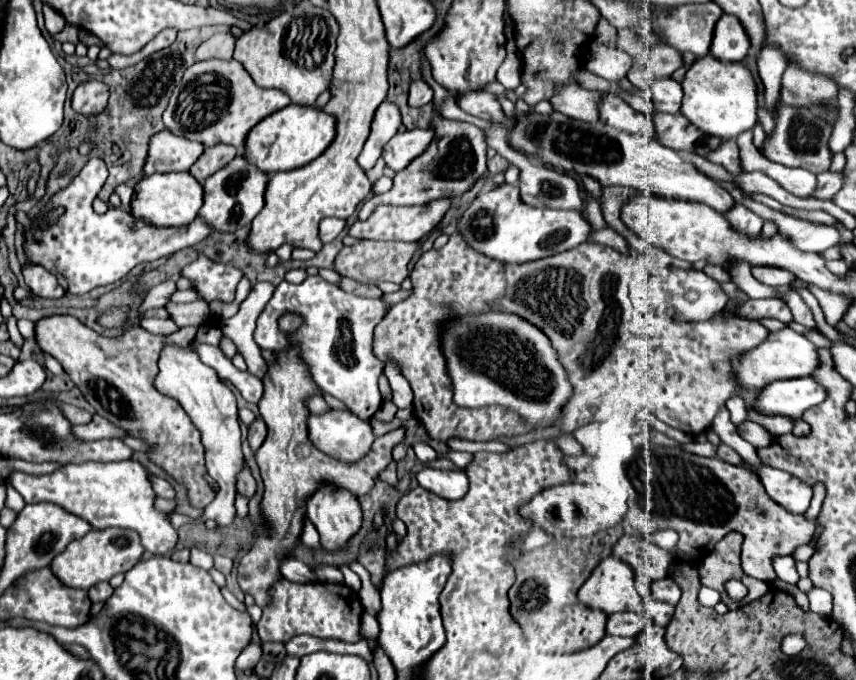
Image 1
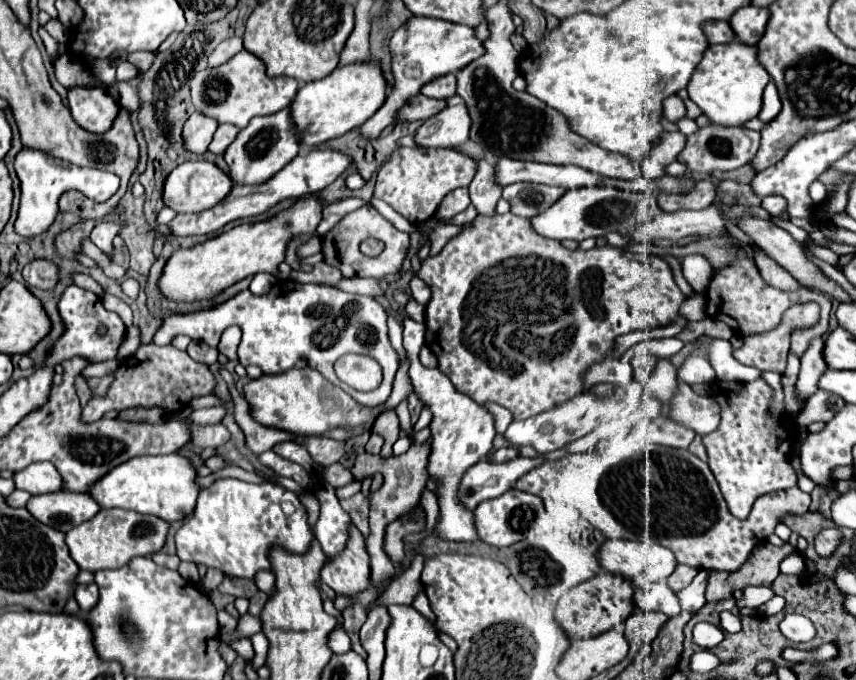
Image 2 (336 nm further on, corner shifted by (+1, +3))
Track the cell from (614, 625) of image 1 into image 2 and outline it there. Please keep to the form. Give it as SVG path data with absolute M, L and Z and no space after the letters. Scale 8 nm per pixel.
M651 583L645 589L637 589L635 605L643 611L661 611L669 617L681 613L681 603L667 583Z

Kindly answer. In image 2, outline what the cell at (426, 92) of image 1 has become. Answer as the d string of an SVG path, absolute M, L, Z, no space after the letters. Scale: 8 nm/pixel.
M445 75L437 77L435 81L429 81L425 87L421 87L421 93L433 99L449 99L455 95L455 85L457 85L455 75Z

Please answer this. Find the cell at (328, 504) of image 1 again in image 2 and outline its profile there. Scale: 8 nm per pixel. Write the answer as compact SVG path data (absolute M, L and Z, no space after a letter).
M355 529L349 535L349 547L321 569L321 581L337 595L357 595L369 587L369 557L365 555L365 537Z

